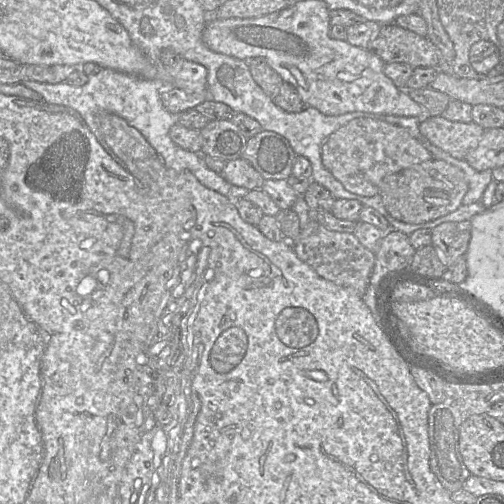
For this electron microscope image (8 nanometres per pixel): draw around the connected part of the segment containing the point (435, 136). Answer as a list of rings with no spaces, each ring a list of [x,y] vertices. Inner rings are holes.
[[[443,116],[421,118],[419,131],[433,145],[456,159],[464,159],[485,133],[485,129],[473,121],[454,122]]]

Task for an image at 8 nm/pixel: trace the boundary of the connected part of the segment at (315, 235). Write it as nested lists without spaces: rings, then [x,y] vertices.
[[[309,221],[295,241],[289,241],[297,257],[308,264],[322,278],[339,286],[351,288],[361,298],[370,283],[375,255],[364,247],[353,233],[332,231],[318,222]]]

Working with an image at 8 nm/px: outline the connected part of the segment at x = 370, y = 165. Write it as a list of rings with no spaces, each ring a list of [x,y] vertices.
[[[368,117],[349,121],[321,145],[324,167],[347,191],[365,197],[379,193],[381,181],[385,176],[431,159],[432,154],[406,129]]]

